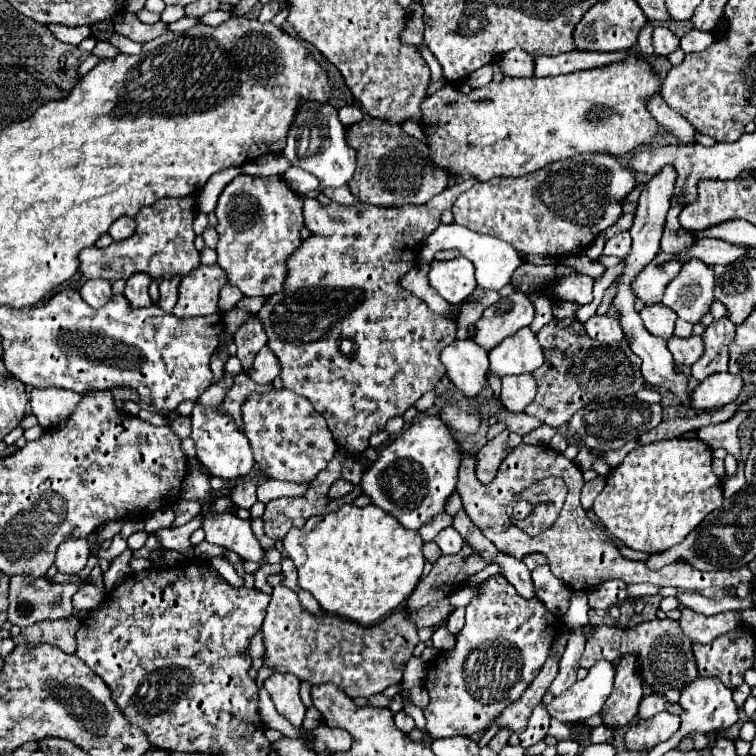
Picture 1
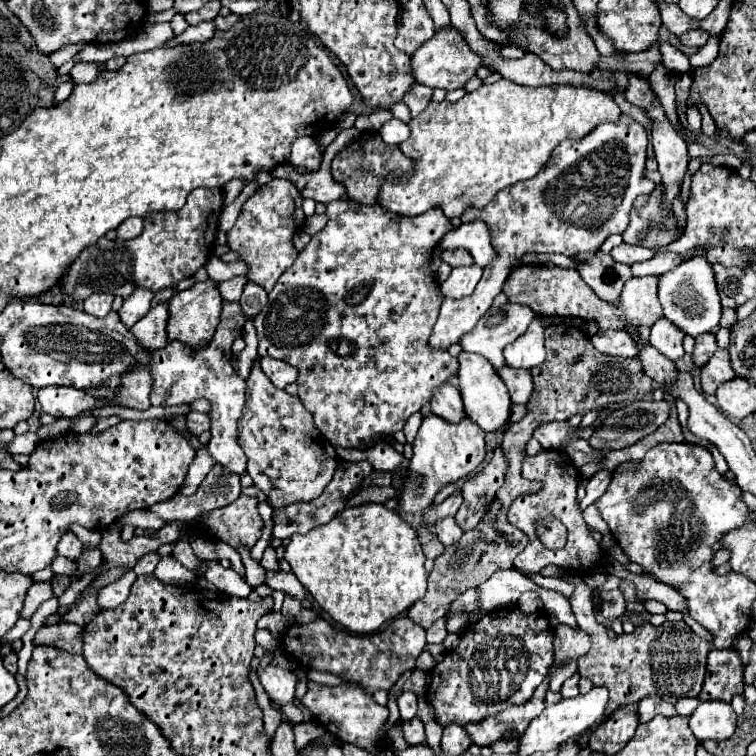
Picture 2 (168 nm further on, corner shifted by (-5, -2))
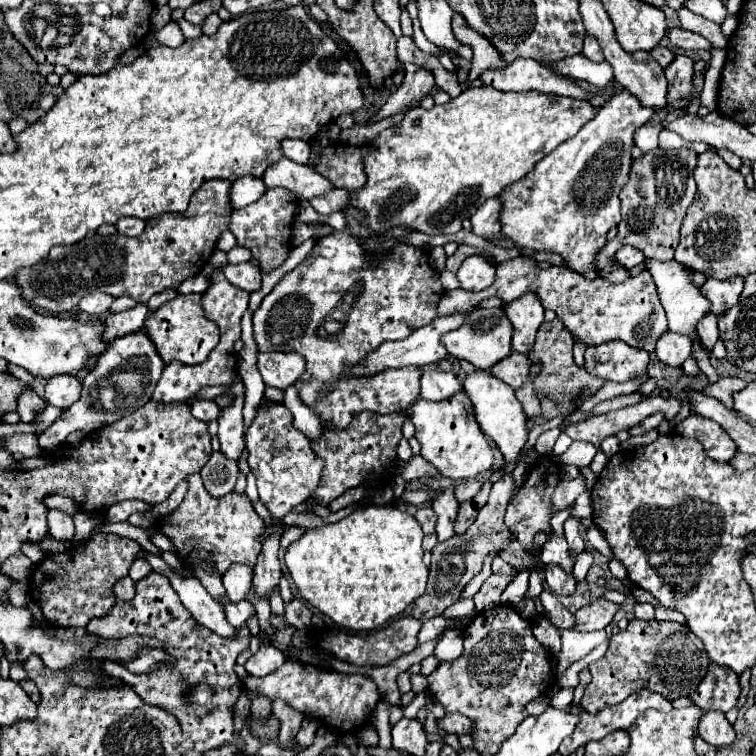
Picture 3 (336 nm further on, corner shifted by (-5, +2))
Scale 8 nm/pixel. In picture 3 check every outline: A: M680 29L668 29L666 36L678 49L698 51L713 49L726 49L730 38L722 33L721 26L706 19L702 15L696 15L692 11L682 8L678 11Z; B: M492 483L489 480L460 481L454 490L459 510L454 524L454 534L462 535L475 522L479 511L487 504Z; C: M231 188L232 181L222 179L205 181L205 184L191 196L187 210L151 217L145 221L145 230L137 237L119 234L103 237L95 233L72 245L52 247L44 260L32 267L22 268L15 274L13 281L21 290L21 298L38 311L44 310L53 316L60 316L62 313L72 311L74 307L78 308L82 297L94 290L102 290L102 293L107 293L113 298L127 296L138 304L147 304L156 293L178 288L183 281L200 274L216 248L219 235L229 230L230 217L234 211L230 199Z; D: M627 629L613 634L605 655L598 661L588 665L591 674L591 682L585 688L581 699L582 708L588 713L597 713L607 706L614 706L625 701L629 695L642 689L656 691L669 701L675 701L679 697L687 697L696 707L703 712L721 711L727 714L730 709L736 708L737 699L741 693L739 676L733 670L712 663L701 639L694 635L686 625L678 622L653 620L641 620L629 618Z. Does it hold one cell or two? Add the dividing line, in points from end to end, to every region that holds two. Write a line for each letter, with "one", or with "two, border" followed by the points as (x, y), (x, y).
A: two, border (681, 28), (702, 35), (711, 47)
B: two, border (484, 481), (476, 494), (470, 499), (459, 502)
C: one
D: two, border (711, 662), (704, 676), (688, 696)

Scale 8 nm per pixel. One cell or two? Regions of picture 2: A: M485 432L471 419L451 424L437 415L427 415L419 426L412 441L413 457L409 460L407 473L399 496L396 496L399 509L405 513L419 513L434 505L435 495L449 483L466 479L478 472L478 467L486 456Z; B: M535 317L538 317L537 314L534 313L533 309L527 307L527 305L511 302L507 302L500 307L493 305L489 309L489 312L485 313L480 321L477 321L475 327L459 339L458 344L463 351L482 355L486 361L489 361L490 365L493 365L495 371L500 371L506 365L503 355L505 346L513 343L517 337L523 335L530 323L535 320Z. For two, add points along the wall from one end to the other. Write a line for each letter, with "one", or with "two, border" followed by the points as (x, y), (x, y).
A: one
B: one

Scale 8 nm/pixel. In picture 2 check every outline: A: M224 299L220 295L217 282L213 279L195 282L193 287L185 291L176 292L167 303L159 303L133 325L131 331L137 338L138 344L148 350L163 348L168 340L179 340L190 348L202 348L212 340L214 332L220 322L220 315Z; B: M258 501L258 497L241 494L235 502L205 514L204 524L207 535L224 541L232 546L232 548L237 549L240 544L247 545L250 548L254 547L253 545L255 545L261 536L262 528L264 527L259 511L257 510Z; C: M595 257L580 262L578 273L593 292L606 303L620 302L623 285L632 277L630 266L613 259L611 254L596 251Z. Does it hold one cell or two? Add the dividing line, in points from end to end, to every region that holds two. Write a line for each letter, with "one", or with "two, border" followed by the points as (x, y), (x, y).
A: two, border (168, 303), (168, 319), (165, 322), (165, 331), (168, 339)
B: one
C: one

